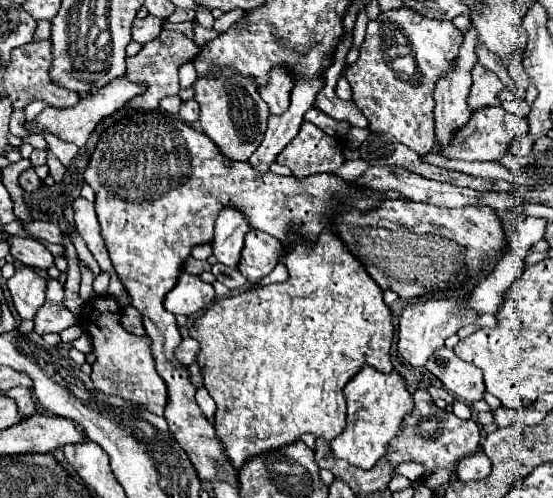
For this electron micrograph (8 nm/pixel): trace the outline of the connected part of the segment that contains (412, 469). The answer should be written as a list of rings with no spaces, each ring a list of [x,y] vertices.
[[[403,462],[403,464],[399,464],[399,466],[395,468],[395,474],[407,476],[409,480],[417,480],[417,478],[421,478],[421,474],[423,474],[423,466],[421,466],[421,464],[415,464],[415,462]]]

